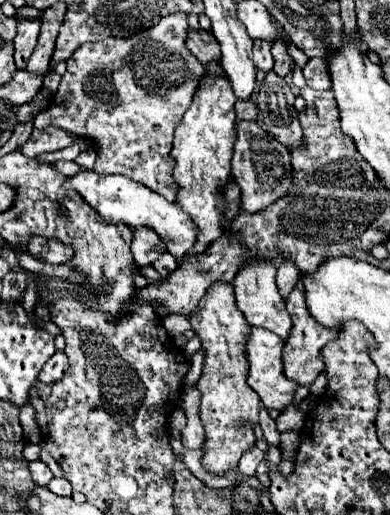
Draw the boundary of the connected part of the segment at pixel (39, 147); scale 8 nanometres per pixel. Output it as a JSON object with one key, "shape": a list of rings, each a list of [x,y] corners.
{"shape":[[[49,126],[43,130],[35,130],[31,134],[31,138],[23,146],[19,146],[17,150],[21,154],[25,154],[27,158],[37,158],[45,152],[55,152],[55,150],[63,150],[63,148],[71,146],[71,140],[73,140],[71,132]]]}

